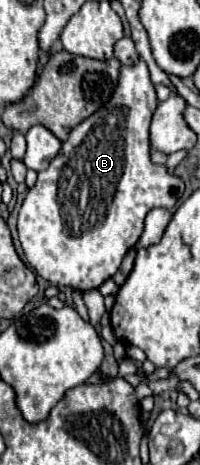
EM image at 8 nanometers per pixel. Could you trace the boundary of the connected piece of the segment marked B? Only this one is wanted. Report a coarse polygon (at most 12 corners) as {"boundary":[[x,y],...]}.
{"boundary":[[145,62],[71,130],[19,210],[29,266],[99,288],[175,208]]}

